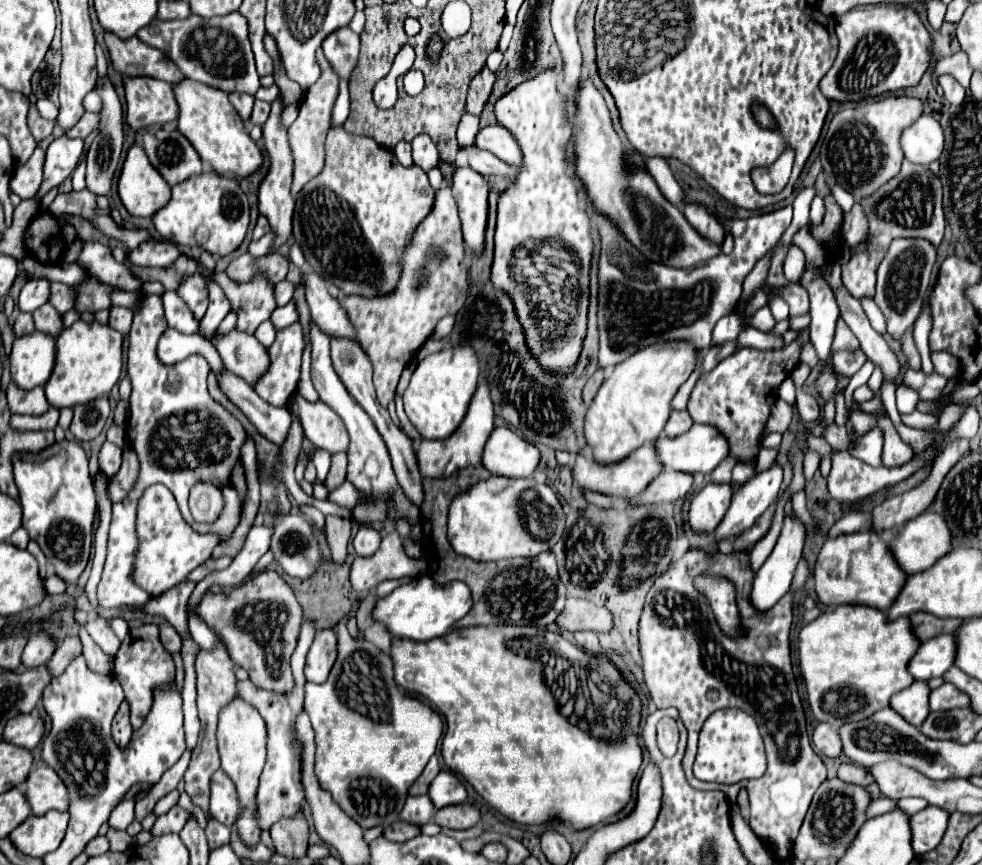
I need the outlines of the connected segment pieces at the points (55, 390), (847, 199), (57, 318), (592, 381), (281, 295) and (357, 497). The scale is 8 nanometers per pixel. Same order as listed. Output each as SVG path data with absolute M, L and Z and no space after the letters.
M75 322L57 338L57 360L51 378L45 384L45 396L51 406L65 408L85 404L111 392L121 376L123 334L99 322Z
M831 184L829 188L831 188L831 194L835 196L837 204L841 206L841 210L843 210L845 214L847 214L847 212L851 212L851 208L853 208L853 204L855 204L853 196L851 196L851 194L847 194L843 188L839 188L839 186L835 186L835 184Z
M43 304L41 308L37 308L33 312L33 322L35 322L35 328L39 332L51 334L51 336L57 336L63 330L61 314L51 304Z
M599 368L599 370L587 380L587 384L585 384L585 388L583 388L583 404L585 404L585 406L589 406L589 404L593 402L595 394L597 394L597 390L599 390L599 386L601 386L601 382L603 382L603 370Z
M279 282L275 286L275 300L277 300L277 306L285 306L291 298L293 298L293 290L295 286L291 282Z
M349 480L343 482L337 490L329 492L327 500L333 502L333 504L339 504L339 506L343 506L343 508L349 508L349 510L353 510L357 502L371 502L371 500L367 500L367 496L363 496L363 492L359 492Z

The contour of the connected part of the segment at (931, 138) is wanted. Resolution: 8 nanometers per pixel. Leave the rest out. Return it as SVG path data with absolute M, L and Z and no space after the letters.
M923 114L901 134L901 146L905 158L923 166L929 166L941 156L943 144L945 144L945 132L941 124L929 114Z

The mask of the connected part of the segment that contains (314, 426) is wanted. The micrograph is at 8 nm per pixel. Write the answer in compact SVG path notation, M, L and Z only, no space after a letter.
M293 394L289 402L293 416L299 416L305 436L319 448L337 454L347 450L347 432L337 414L323 402L307 402L301 394Z

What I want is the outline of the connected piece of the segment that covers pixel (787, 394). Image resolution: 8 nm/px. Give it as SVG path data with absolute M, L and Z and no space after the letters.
M789 378L783 380L783 384L781 384L781 388L779 388L779 396L781 396L785 402L795 404L795 382L791 382Z

